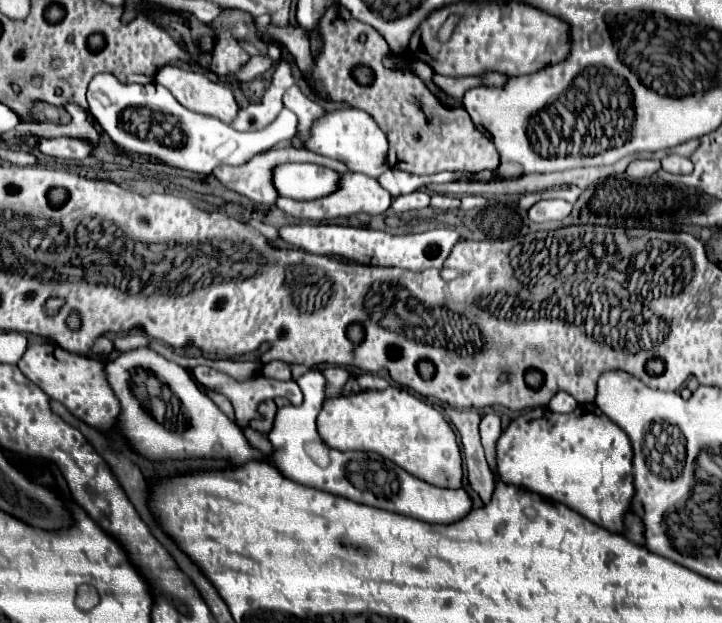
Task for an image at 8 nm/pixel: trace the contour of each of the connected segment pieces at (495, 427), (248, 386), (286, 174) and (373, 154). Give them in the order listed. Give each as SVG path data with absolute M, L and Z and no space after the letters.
M487 414L483 416L481 420L481 442L483 442L483 448L485 448L485 454L487 454L487 462L491 468L495 468L495 462L493 462L493 442L499 438L501 434L501 420L497 414Z
M195 366L193 368L193 378L205 386L207 390L211 392L217 392L217 394L223 394L235 408L235 424L243 430L245 426L249 426L249 422L255 418L257 414L257 406L265 400L273 400L277 396L287 396L291 400L293 406L299 406L303 402L303 394L301 394L301 388L291 380L291 382L279 382L279 380L271 380L271 378L265 378L265 376L257 376L257 378L251 378L251 380L235 380L219 370L213 370L211 366Z
M281 164L275 168L273 182L281 196L295 200L317 200L339 188L339 172L317 164Z
M345 107L325 112L321 118L317 118L313 122L311 134L303 146L315 154L341 160L353 172L361 172L371 178L379 178L385 170L389 170L389 166L385 164L387 162L387 148L389 148L387 138L379 130L379 126L371 120L371 116L365 114L363 110Z

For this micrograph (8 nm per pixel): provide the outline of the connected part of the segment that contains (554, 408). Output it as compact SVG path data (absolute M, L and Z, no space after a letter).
M557 392L557 394L551 398L551 402L549 402L549 410L551 410L551 412L561 412L561 414L575 410L575 406L577 406L575 398L573 398L571 394L567 394L567 392Z

